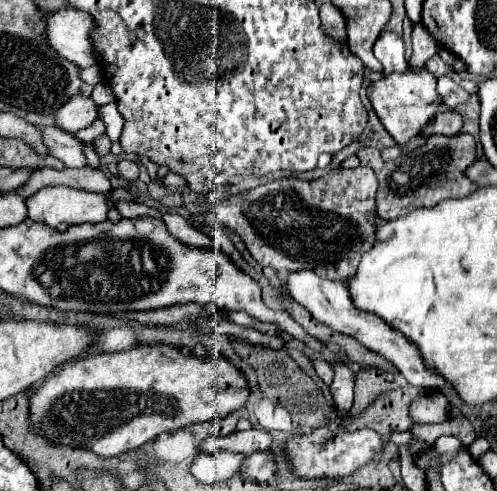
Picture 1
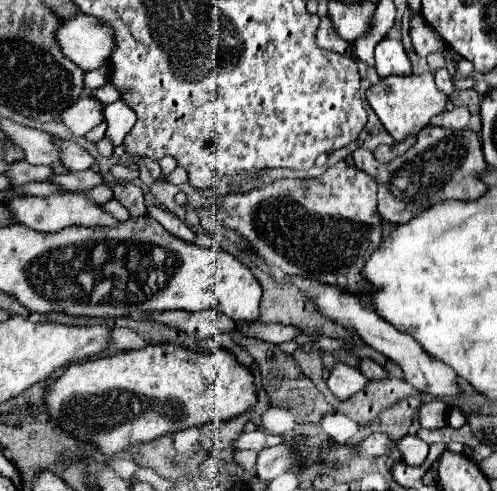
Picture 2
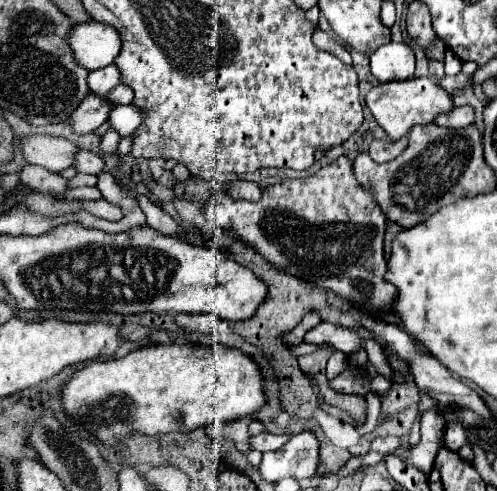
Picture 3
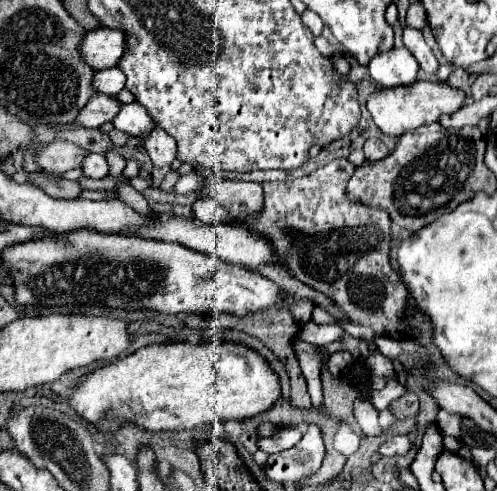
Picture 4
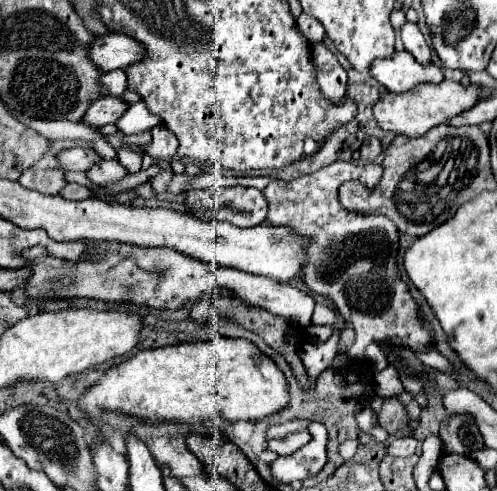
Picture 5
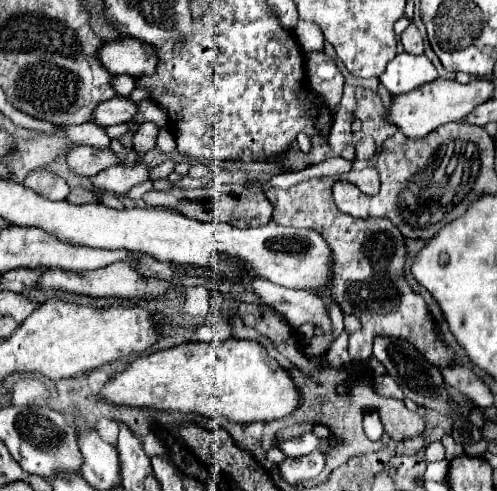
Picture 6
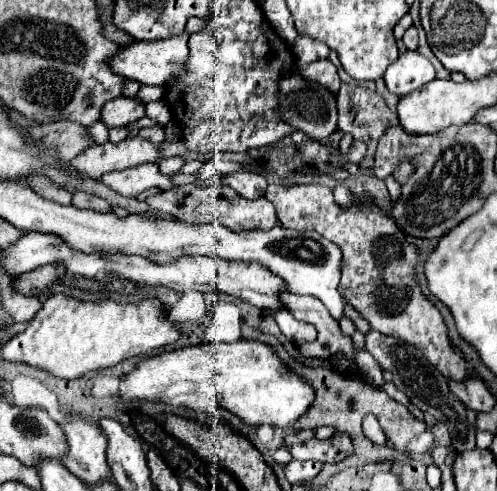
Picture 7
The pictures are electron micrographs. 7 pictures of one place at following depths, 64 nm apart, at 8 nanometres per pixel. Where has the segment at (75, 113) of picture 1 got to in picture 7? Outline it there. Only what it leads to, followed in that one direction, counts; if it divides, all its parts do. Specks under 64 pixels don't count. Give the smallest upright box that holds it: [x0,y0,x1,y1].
[102,96,146,128]

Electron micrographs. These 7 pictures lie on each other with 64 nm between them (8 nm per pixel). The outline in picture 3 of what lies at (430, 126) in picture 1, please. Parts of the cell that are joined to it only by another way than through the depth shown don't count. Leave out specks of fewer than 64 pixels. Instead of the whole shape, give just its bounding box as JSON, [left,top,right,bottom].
[448,106,476,128]

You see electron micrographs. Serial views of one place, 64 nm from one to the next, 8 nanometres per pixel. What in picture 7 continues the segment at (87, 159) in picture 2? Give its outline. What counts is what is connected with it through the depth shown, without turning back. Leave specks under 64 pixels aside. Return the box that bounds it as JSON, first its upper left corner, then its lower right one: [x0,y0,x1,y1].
[102,164,176,196]

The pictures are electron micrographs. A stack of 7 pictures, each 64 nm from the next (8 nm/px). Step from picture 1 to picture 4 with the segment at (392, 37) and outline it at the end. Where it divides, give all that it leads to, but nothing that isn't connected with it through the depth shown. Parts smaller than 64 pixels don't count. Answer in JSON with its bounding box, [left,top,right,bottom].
[368,48,420,88]

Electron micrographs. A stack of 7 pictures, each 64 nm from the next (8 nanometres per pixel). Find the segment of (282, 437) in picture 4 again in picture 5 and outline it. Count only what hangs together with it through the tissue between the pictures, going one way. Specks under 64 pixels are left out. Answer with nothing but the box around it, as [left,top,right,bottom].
[268,430,310,456]

